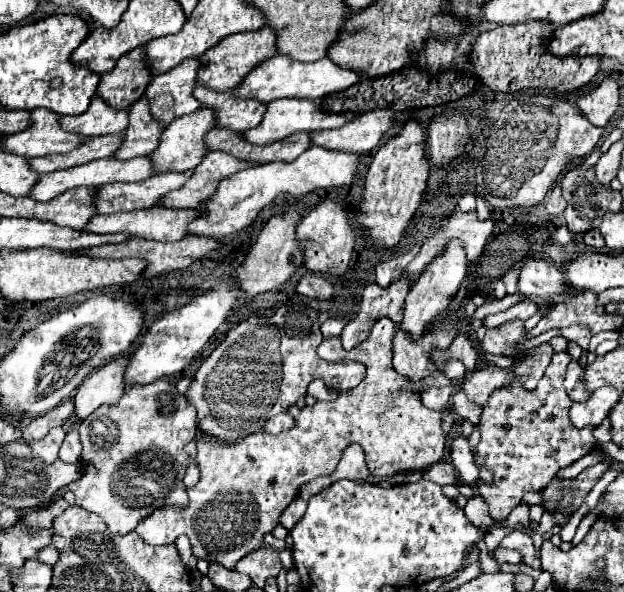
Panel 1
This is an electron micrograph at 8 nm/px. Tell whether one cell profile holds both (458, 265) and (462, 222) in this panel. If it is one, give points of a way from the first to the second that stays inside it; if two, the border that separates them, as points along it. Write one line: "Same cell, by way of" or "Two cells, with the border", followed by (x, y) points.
Two cells, with the border (412, 283), (427, 269), (427, 266), (434, 260), (434, 257), (442, 253), (447, 244), (455, 238), (461, 239), (464, 242), (467, 260), (471, 264)

